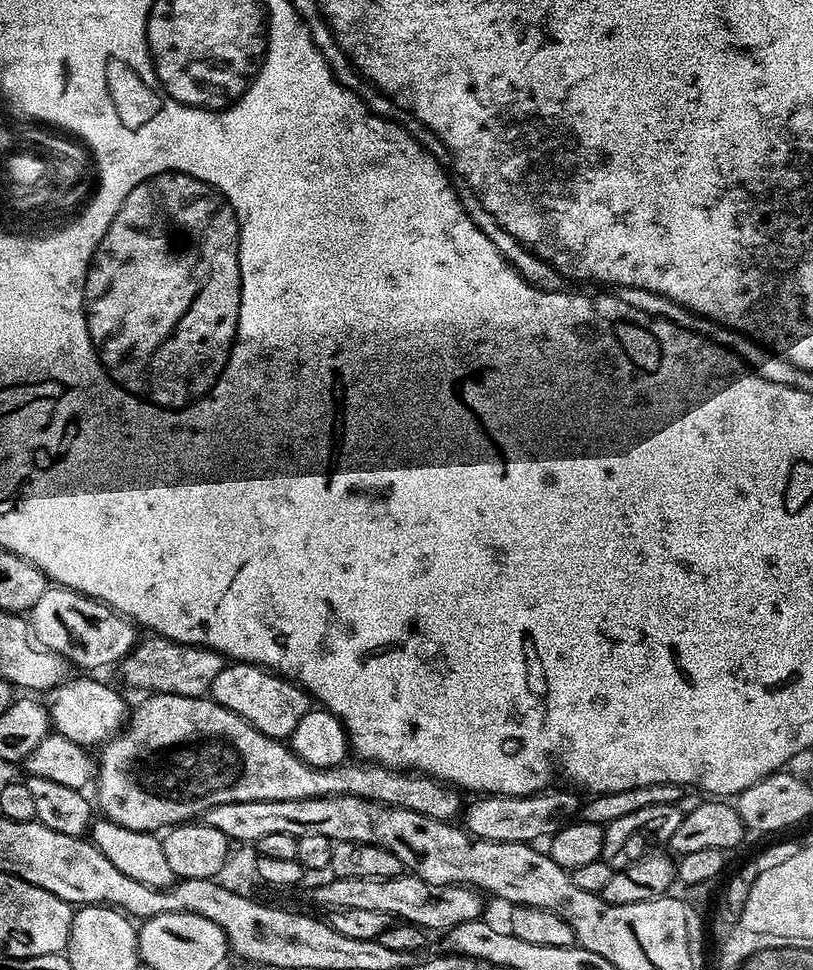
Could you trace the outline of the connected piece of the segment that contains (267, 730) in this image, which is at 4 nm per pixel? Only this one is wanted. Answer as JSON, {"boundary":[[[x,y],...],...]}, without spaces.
{"boundary":[[[243,662],[225,663],[221,673],[214,678],[210,699],[218,706],[241,716],[262,734],[281,742],[291,737],[294,726],[298,726],[302,714],[306,714],[310,707],[308,693],[293,680],[287,680],[266,668],[259,668],[257,664]]]}

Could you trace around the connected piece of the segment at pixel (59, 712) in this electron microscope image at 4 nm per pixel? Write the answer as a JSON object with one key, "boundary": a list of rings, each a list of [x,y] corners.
{"boundary":[[[69,678],[63,684],[43,693],[42,703],[54,731],[70,738],[70,742],[85,746],[103,746],[124,730],[130,715],[130,704],[127,704],[110,685],[103,684],[100,680]]]}

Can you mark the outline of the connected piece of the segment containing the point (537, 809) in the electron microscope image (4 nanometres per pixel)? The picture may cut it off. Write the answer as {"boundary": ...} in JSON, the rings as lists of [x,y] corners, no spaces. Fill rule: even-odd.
{"boundary":[[[545,790],[530,796],[490,796],[476,798],[464,812],[463,827],[469,836],[490,842],[514,842],[532,844],[551,838],[559,828],[564,827],[566,818],[572,818],[580,811],[581,797],[572,792]],[[568,816],[568,817],[564,817]]]}

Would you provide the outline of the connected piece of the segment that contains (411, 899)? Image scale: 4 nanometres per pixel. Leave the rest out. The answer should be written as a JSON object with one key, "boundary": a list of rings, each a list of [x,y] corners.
{"boundary":[[[411,874],[386,878],[385,880],[375,880],[374,878],[328,878],[325,884],[318,885],[312,892],[313,898],[318,903],[325,904],[325,909],[382,910],[382,914],[390,914],[393,918],[399,918],[409,924],[417,924],[418,927],[425,930],[431,930],[431,928],[447,930],[454,927],[455,924],[481,919],[480,900],[475,895],[479,896],[468,886],[453,886],[450,884],[434,886]]]}

